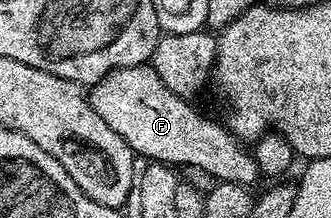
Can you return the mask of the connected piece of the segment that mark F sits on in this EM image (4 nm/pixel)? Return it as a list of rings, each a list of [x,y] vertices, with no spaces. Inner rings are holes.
[[[137,64],[127,68],[112,70],[105,78],[93,85],[88,92],[92,110],[128,142],[128,146],[139,157],[147,156],[145,159],[159,164],[171,166],[204,166],[208,174],[212,174],[223,184],[240,184],[243,186],[254,186],[260,180],[258,166],[254,161],[251,149],[245,143],[239,141],[238,137],[230,133],[229,128],[201,116],[193,107],[191,101],[180,98],[160,82],[160,74],[149,64]]]

